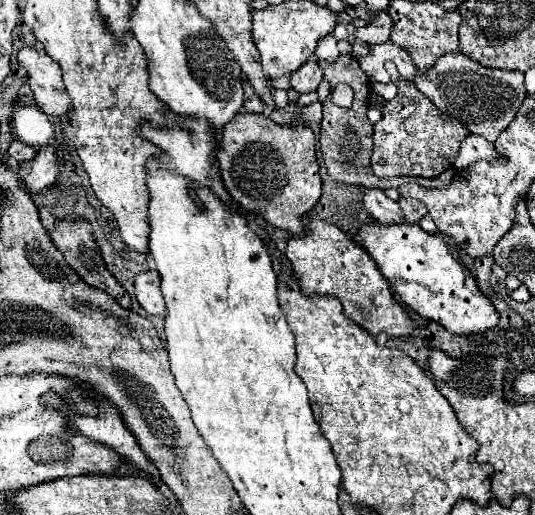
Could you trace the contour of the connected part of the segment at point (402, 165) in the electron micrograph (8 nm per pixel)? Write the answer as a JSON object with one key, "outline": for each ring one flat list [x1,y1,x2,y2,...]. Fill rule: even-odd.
{"outline":[[398,81,398,95,386,101,382,119,374,125,372,171,378,177,438,177,452,167,458,155,458,145,468,129,436,109,410,81]]}

